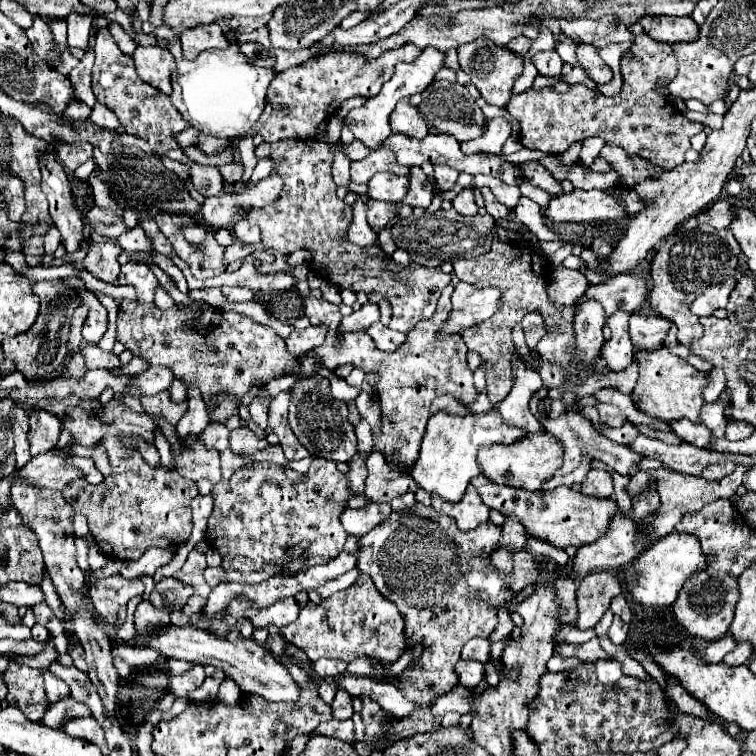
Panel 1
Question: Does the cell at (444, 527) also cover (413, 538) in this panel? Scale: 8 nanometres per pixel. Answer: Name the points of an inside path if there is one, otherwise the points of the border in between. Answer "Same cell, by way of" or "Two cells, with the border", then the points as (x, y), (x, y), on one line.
Same cell, by way of (427, 540)

